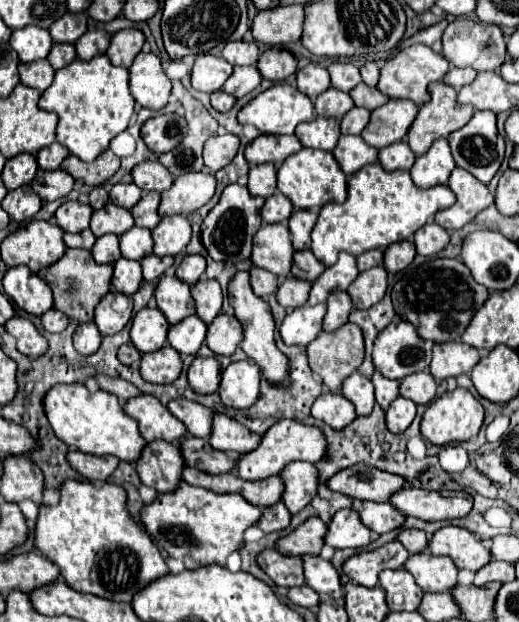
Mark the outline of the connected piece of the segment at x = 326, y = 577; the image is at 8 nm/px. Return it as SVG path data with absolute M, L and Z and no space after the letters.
M304 556L304 576L306 584L314 588L318 594L330 596L334 600L344 596L338 570L320 556Z

